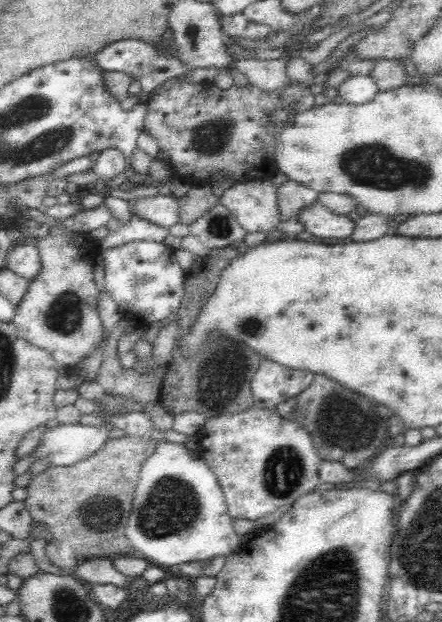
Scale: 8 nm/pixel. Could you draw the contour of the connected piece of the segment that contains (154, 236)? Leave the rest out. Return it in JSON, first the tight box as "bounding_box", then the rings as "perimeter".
{"bounding_box":[98,215,170,251],"perimeter":[[[135,215],[128,217],[126,222],[119,229],[110,231],[103,241],[98,241],[100,251],[119,247],[119,245],[133,241],[155,241],[162,243],[170,235],[170,229],[160,227],[151,223],[148,219]]]}

